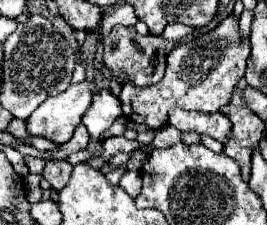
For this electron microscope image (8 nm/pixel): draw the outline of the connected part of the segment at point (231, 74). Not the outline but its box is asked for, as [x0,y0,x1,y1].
[119,16,249,130]

